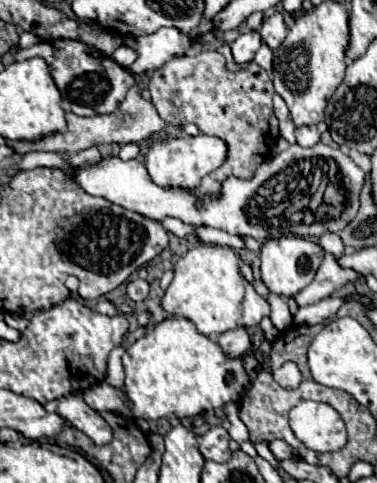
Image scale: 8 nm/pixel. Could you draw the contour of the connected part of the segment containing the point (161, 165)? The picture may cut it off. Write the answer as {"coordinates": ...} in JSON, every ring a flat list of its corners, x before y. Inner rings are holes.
{"coordinates":[[182,136,182,138,170,138,162,142,152,142,146,150,146,170,152,182,158,186,182,186,196,190,200,186,202,176,216,170,226,158,226,144,216,136]]}

